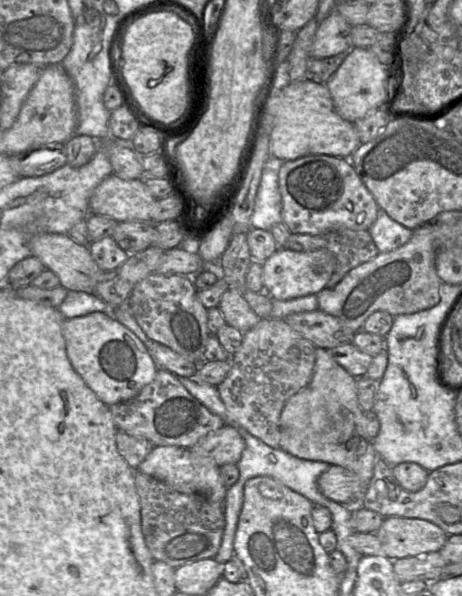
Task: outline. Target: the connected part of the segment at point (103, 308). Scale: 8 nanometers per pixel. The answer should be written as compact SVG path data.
M69 290L58 310L64 318L84 316L97 311L113 317L113 308L95 294Z

